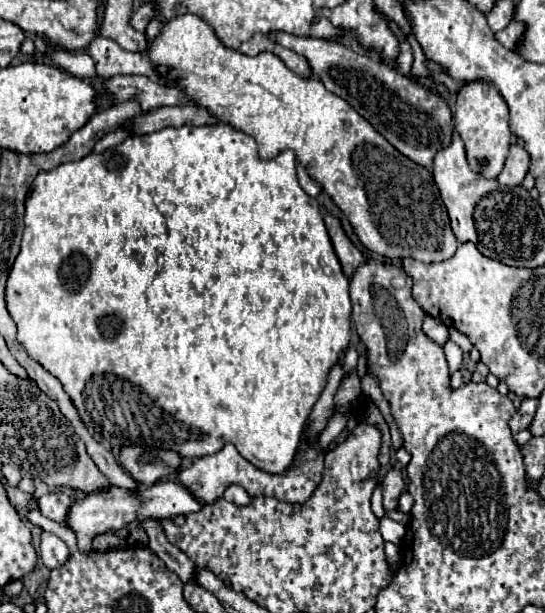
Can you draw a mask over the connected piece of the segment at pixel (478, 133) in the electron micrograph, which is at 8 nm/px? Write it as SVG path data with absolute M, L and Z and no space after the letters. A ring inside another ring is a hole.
M487 81L463 83L463 87L457 93L457 103L455 103L455 129L465 143L467 161L471 169L477 173L483 173L485 177L495 179L503 169L503 163L509 151L511 131L509 131L507 103L499 95L493 83L487 83Z

